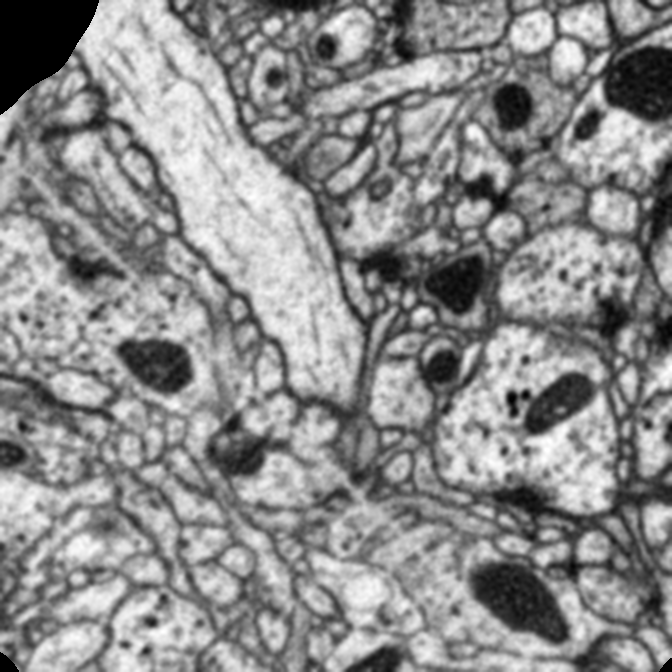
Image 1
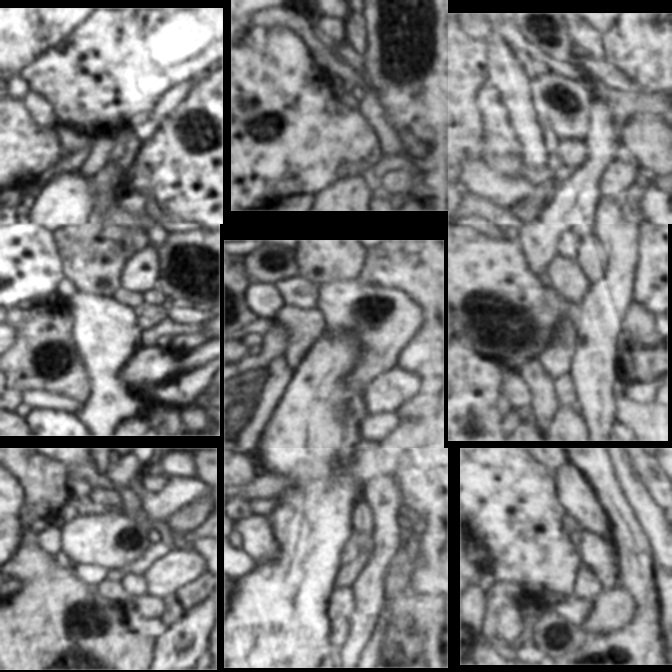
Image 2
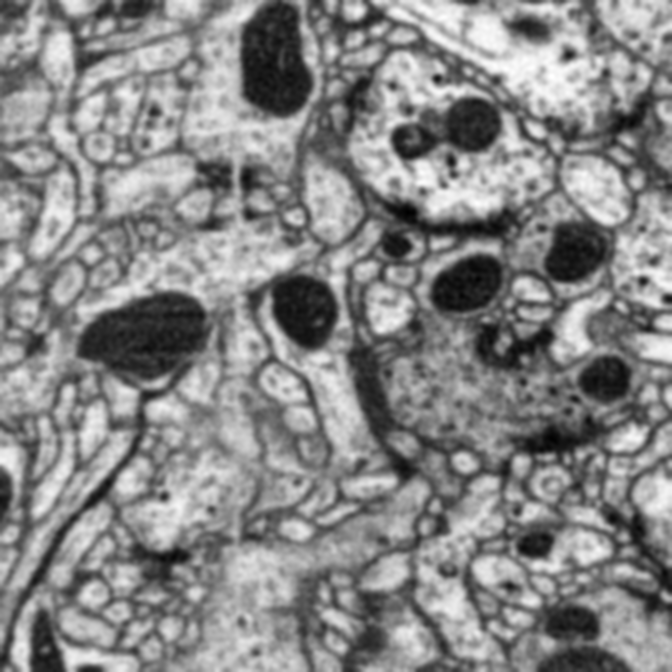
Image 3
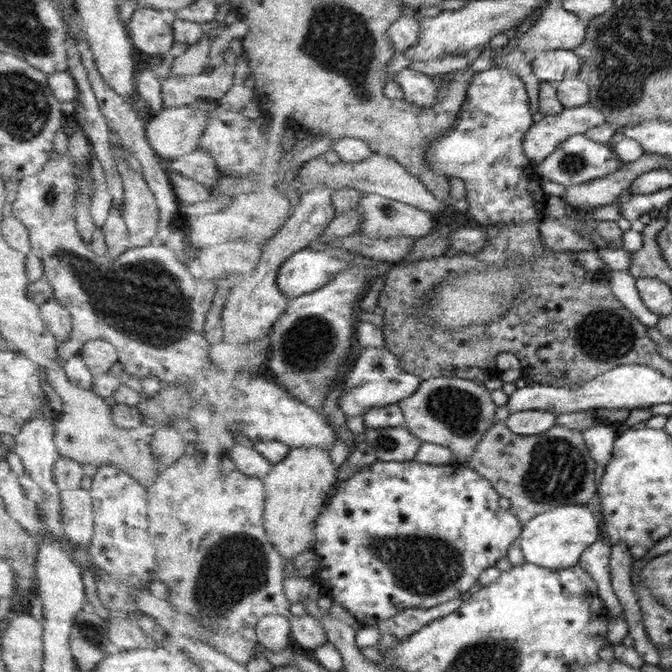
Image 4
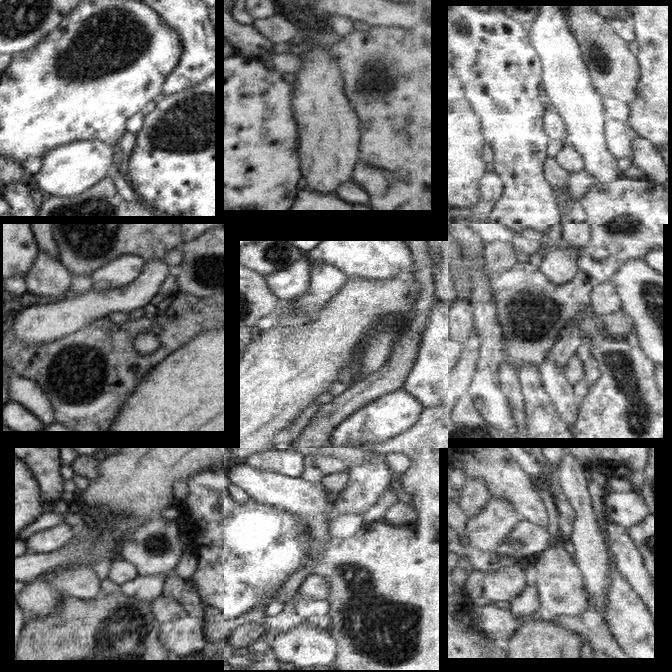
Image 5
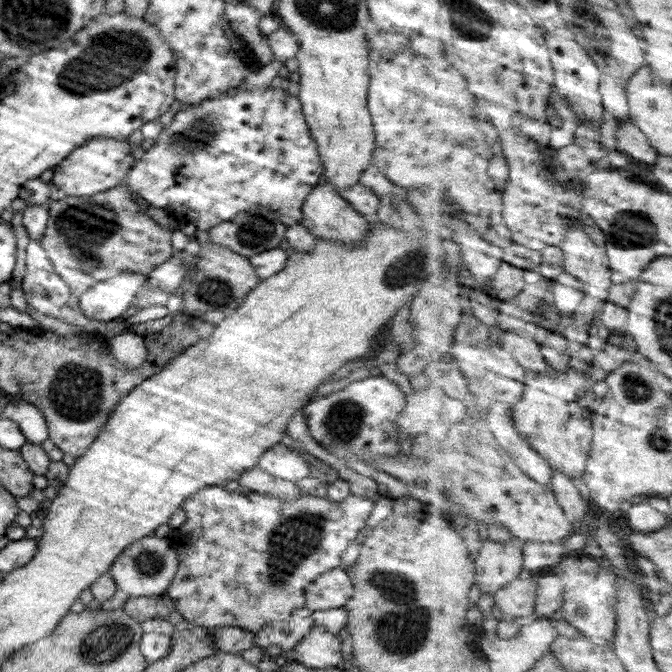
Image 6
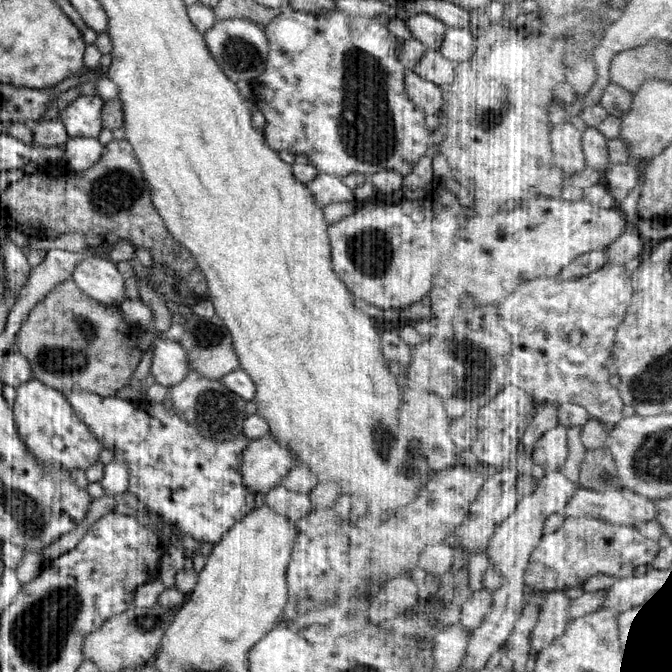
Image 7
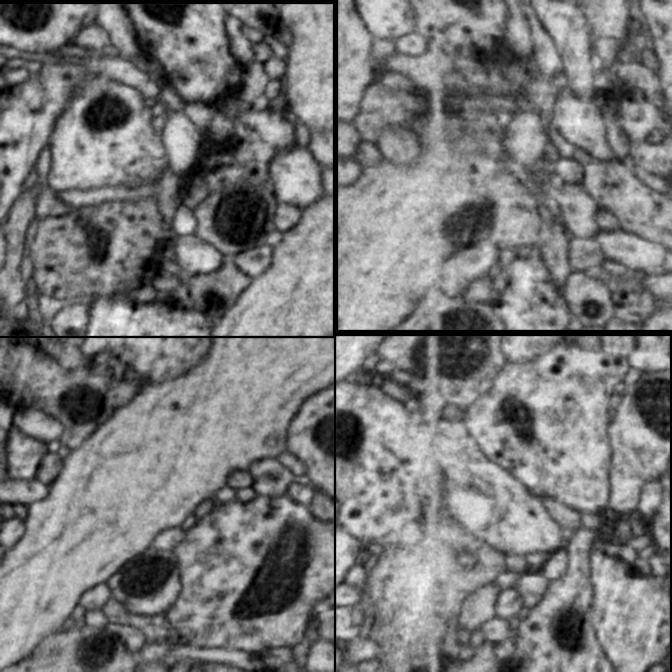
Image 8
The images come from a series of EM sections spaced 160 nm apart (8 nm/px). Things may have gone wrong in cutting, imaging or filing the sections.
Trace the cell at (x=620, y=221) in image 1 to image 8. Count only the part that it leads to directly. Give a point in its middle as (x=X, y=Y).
(x=104, y=137)

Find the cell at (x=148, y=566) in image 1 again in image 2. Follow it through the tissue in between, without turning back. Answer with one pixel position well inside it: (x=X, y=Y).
(x=643, y=323)

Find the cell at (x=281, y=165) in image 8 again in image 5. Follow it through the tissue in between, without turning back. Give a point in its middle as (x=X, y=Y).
(x=360, y=253)

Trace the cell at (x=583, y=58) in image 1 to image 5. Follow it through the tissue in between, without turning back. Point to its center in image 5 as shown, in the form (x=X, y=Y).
(x=36, y=324)

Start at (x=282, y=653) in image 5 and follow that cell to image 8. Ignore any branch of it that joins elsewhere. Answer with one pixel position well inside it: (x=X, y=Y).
(x=324, y=658)

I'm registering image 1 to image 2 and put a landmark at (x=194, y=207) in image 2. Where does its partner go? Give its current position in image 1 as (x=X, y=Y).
(x=531, y=330)

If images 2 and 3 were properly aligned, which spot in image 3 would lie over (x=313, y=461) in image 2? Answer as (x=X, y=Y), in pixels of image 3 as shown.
(x=357, y=466)

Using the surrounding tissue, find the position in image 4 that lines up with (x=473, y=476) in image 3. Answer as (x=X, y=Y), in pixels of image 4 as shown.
(x=498, y=225)

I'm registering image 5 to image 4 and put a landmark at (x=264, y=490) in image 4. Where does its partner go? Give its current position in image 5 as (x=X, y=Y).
(x=360, y=157)

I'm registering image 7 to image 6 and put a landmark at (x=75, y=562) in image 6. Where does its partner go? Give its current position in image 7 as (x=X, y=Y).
(x=166, y=35)

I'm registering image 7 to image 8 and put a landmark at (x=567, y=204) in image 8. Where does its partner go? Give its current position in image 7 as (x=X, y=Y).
(x=509, y=533)

